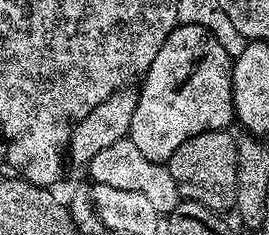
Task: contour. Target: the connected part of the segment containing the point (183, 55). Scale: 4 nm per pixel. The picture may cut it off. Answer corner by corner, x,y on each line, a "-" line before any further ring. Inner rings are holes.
180,23
166,37
162,49
158,49
158,57
149,65
142,76
138,87
138,105
134,109
134,121
130,121
128,138
138,145
138,150
150,161
167,164
169,157
190,137
198,137
198,133
222,131
231,128
236,110
232,100
232,61
233,56
222,49
218,37
214,37
202,25

